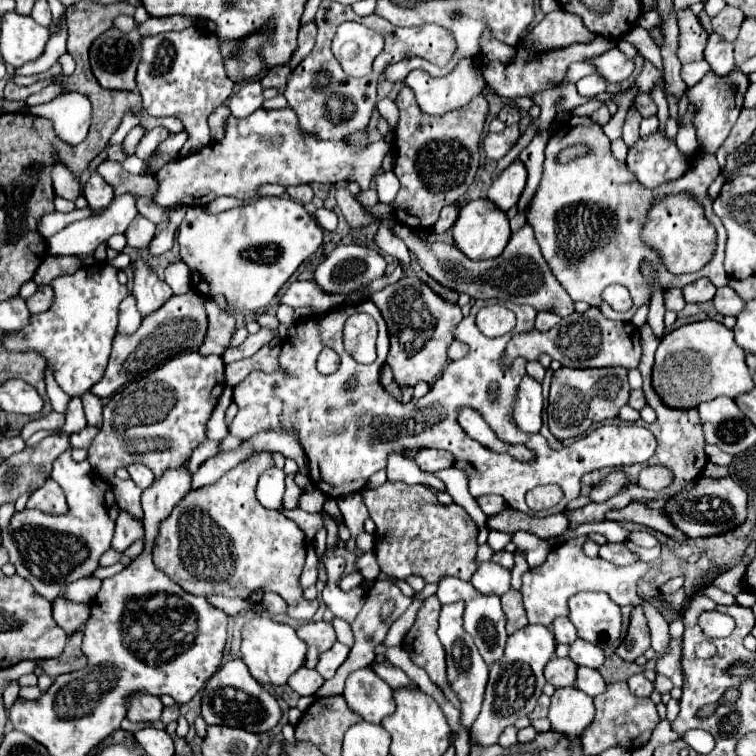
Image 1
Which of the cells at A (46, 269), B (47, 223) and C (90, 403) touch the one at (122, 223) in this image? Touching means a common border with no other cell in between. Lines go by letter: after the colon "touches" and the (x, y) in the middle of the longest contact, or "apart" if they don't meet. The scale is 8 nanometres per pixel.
A: touches (64, 255)
B: touches (69, 224)
C: apart

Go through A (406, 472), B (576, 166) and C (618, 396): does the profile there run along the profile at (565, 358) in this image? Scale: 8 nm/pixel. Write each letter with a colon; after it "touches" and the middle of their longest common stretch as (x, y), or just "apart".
A: apart
B: touches (606, 316)
C: touches (596, 367)

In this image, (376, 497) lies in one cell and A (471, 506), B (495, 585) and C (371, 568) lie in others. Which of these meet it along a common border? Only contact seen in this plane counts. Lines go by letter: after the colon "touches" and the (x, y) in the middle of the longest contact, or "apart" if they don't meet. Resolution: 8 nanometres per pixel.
A: touches (472, 519)
B: touches (475, 573)
C: touches (377, 561)

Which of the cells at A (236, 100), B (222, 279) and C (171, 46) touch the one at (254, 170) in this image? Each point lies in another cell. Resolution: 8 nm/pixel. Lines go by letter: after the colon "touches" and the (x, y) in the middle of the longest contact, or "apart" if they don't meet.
A: touches (245, 116)
B: touches (195, 205)
C: touches (196, 150)

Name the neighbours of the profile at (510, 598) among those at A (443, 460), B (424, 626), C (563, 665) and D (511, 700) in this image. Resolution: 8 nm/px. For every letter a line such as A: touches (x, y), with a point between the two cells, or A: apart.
A: apart
B: apart
C: apart
D: touches (518, 629)

